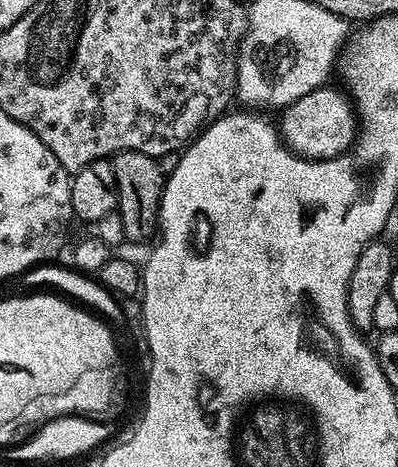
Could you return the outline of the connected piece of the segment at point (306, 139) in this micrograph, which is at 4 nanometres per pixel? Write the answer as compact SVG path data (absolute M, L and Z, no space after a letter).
M319 88L308 92L308 96L300 96L300 100L296 100L281 111L285 149L299 158L307 160L334 158L349 149L352 140L350 110L340 95L326 89Z

